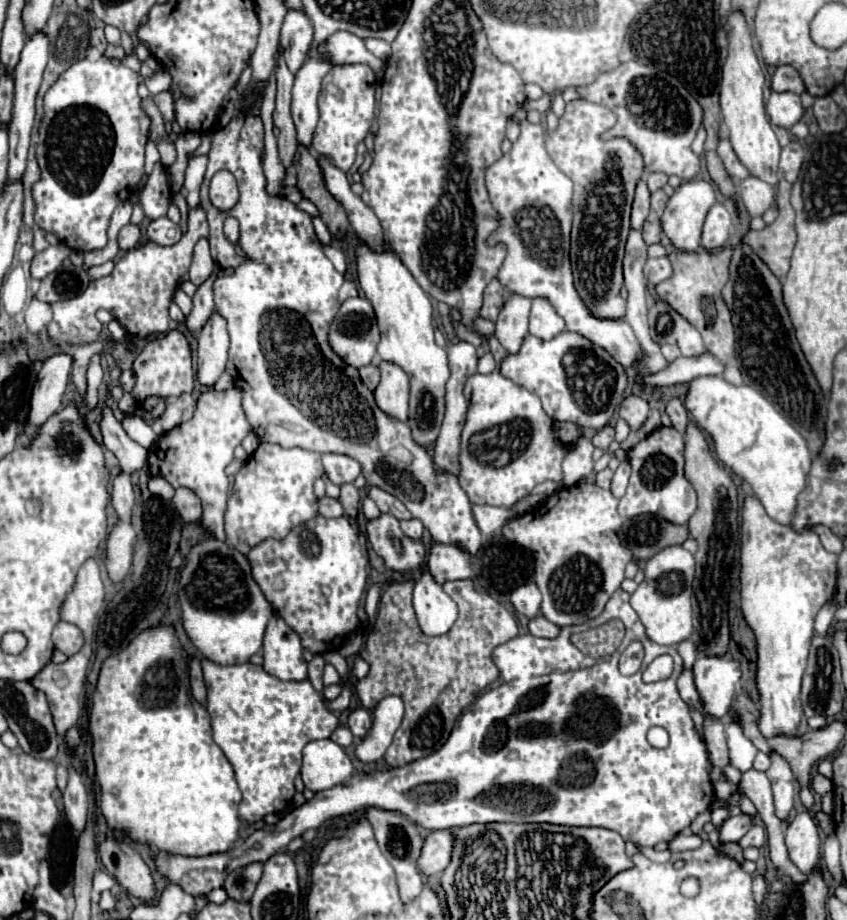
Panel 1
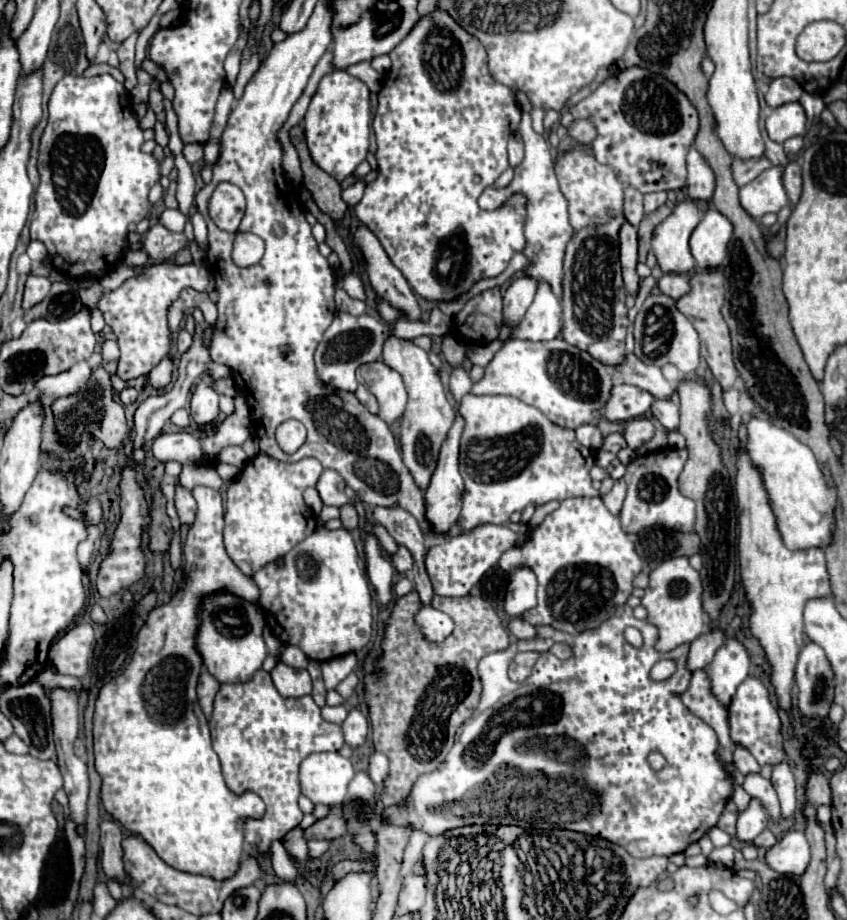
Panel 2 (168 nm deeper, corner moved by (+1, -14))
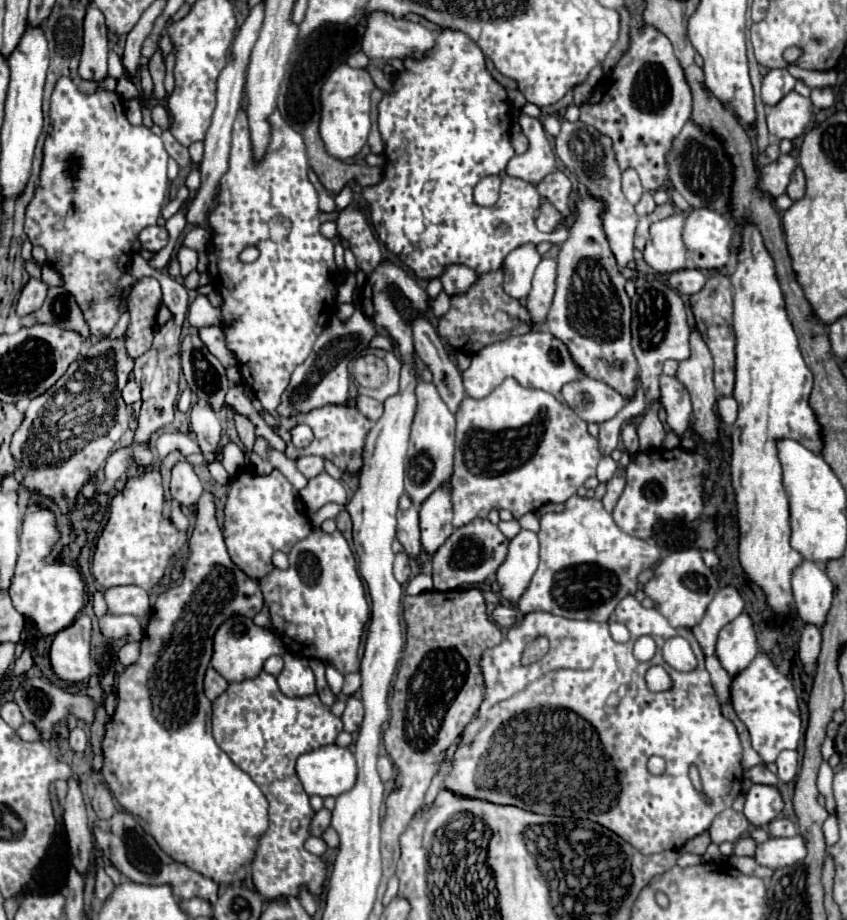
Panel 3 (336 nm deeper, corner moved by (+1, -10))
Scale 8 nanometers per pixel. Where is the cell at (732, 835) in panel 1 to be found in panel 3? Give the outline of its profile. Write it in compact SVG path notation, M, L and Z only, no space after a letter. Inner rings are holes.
M752 784L752 788L746 794L744 816L752 826L766 826L782 812L782 808L784 800L776 786Z

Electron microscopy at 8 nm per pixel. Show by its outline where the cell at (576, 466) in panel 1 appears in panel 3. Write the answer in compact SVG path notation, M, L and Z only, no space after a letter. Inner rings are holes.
M604 456L604 458L600 460L600 464L598 464L598 474L596 474L596 478L598 478L600 482L608 482L608 480L614 476L614 472L616 472L616 462L614 462L610 456Z

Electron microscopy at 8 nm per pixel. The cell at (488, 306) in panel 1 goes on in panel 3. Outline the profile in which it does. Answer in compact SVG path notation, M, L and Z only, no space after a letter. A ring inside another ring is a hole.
M502 270L480 274L478 280L470 286L470 290L454 294L450 298L450 310L438 320L440 338L456 352L464 352L468 356L512 334L526 334L530 332L530 328L532 328L530 312L524 306L520 306L516 298L508 296L502 290Z

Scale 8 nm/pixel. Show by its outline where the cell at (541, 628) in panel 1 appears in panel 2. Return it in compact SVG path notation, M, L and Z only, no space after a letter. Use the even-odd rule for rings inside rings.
M514 618L508 628L520 640L532 640L532 638L536 638L536 626L532 626L530 622L526 622L522 618Z

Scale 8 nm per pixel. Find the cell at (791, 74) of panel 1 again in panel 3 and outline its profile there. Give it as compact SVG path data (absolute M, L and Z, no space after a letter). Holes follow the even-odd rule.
M786 68L770 70L762 80L762 102L768 106L778 104L788 92L794 90L794 84L796 78L792 78Z

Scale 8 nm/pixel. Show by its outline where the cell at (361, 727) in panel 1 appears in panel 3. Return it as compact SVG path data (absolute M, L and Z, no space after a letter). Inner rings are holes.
M348 698L346 700L346 710L342 714L342 722L344 722L344 730L346 732L356 732L360 728L360 722L364 718L364 706L358 698Z

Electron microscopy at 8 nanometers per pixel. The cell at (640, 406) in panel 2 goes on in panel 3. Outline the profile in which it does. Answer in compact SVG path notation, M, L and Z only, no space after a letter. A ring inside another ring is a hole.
M580 378L562 386L562 400L584 420L584 422L606 422L614 418L626 400L612 390L608 384L592 378Z

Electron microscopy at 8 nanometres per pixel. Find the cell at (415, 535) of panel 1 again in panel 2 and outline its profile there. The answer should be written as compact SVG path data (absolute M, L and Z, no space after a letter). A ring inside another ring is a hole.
M398 546L396 554L392 556L392 564L396 566L398 572L408 572L412 568L412 554L406 546Z

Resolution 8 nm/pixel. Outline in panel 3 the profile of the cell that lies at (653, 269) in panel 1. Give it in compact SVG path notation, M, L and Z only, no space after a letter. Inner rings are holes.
M686 268L686 270L676 270L670 274L668 284L678 290L680 294L696 294L704 288L708 276L698 270L698 268Z

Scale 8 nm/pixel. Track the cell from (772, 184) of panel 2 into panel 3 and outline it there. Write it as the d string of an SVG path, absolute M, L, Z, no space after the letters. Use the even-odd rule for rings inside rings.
M780 154L780 158L760 170L760 190L778 198L786 192L786 186L796 170L798 162L790 154Z

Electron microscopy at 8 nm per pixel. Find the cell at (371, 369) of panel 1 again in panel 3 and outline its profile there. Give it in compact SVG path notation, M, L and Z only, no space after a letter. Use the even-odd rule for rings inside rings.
M358 396L356 408L358 408L370 422L376 422L376 420L382 416L382 404L376 402L374 398L368 398L368 396Z

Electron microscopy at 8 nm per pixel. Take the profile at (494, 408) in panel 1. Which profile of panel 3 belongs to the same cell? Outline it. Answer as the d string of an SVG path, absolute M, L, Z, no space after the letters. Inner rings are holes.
M506 378L486 398L476 400L466 396L456 412L456 456L450 482L454 508L452 526L460 528L472 518L486 518L492 508L506 508L514 518L522 518L526 512L536 512L548 502L566 502L590 476L596 476L600 458L598 440L588 434L586 422L580 420L570 406L544 390L526 388L514 378Z

